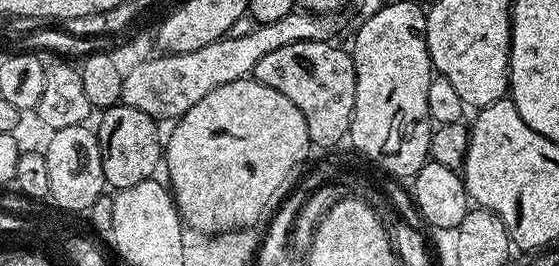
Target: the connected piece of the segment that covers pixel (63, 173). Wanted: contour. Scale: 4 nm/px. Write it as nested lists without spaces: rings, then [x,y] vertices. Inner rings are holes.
[[[82,124],[55,130],[49,141],[48,150],[43,154],[50,174],[48,197],[60,208],[57,210],[67,211],[72,215],[82,214],[83,209],[84,212],[91,210],[93,203],[106,193],[100,139],[88,128],[87,124]]]

